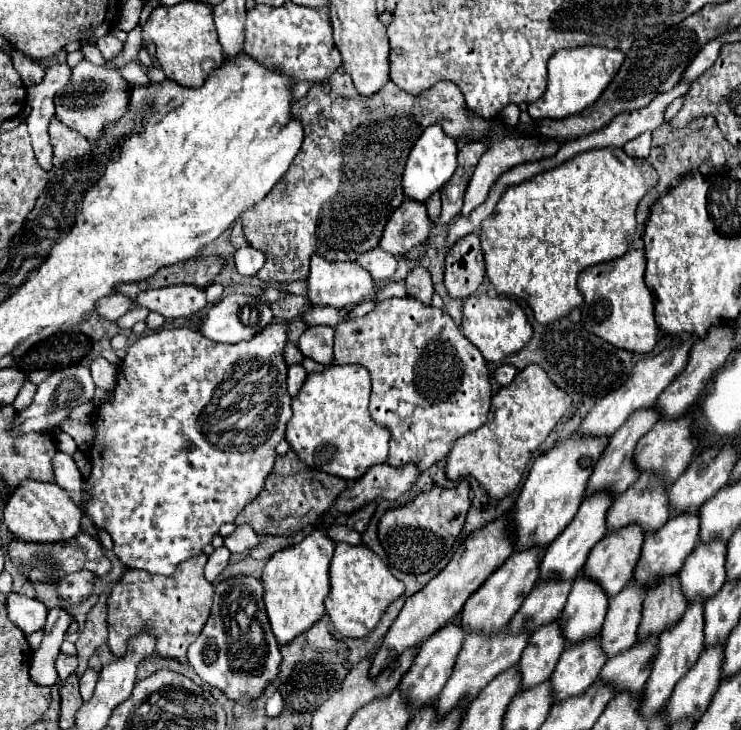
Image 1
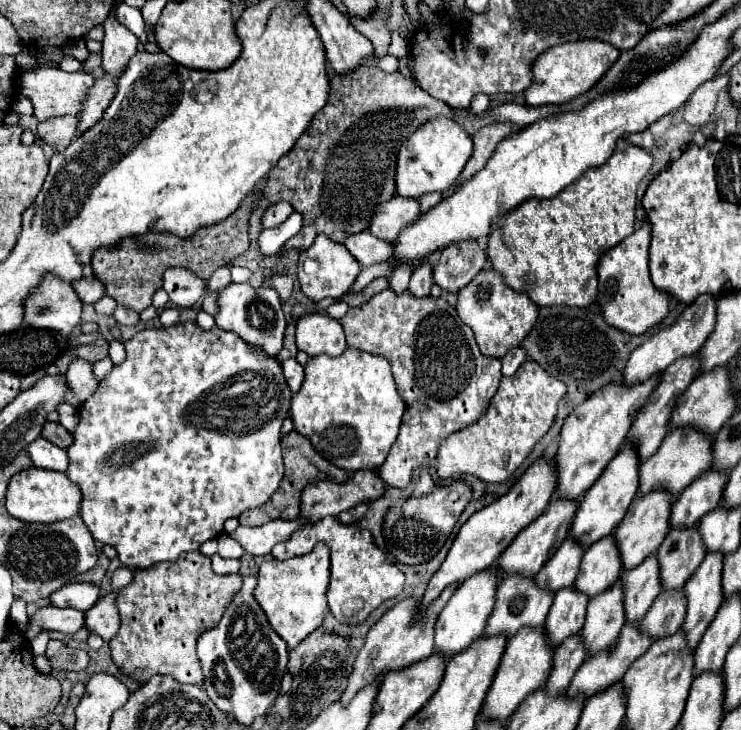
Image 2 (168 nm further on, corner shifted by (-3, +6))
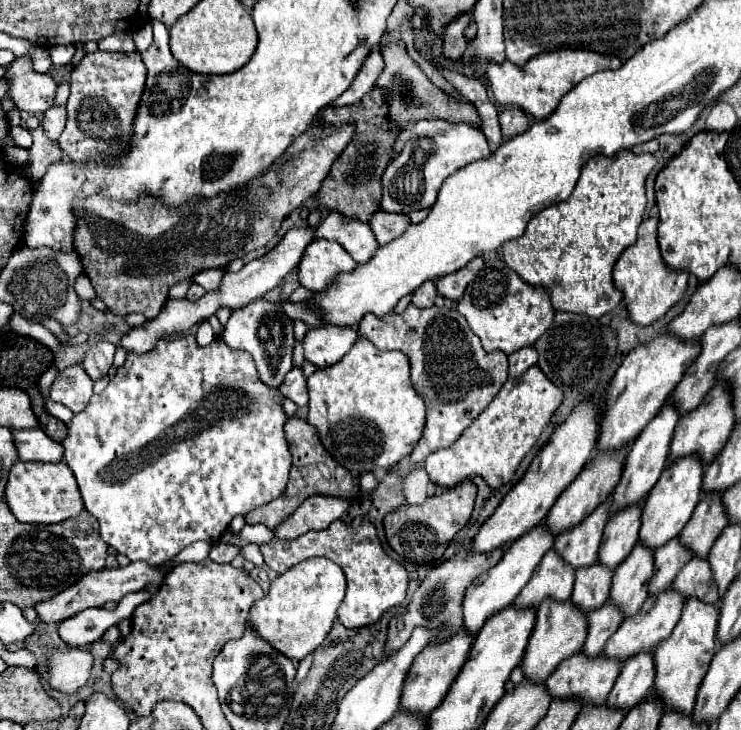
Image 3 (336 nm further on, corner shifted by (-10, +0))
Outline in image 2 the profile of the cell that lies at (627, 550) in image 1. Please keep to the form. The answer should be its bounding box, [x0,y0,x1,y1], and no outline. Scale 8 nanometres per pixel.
[612,491,672,569]

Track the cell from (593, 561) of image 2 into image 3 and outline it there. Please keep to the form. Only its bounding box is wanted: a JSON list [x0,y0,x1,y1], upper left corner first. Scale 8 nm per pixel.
[599,503,643,569]

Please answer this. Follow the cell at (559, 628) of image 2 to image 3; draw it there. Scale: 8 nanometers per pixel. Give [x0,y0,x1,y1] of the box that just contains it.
[571,561,615,613]

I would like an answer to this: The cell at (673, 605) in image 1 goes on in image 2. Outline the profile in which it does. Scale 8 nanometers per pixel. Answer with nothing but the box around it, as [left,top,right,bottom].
[656,527,706,591]

